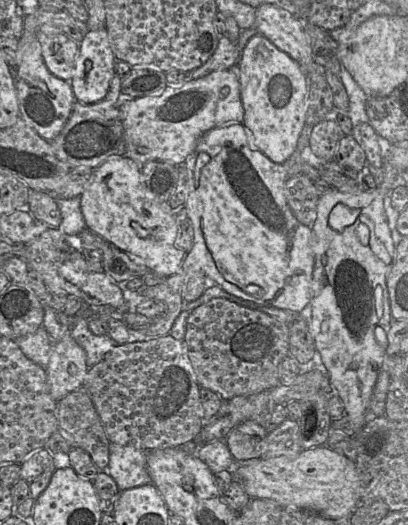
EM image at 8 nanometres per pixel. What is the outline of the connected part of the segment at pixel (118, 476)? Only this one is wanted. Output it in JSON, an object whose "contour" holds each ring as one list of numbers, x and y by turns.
{"contour":[[110,442,109,463,105,471,112,476,120,491,151,483,151,477,146,466,147,452,138,450,133,446,123,446]]}

